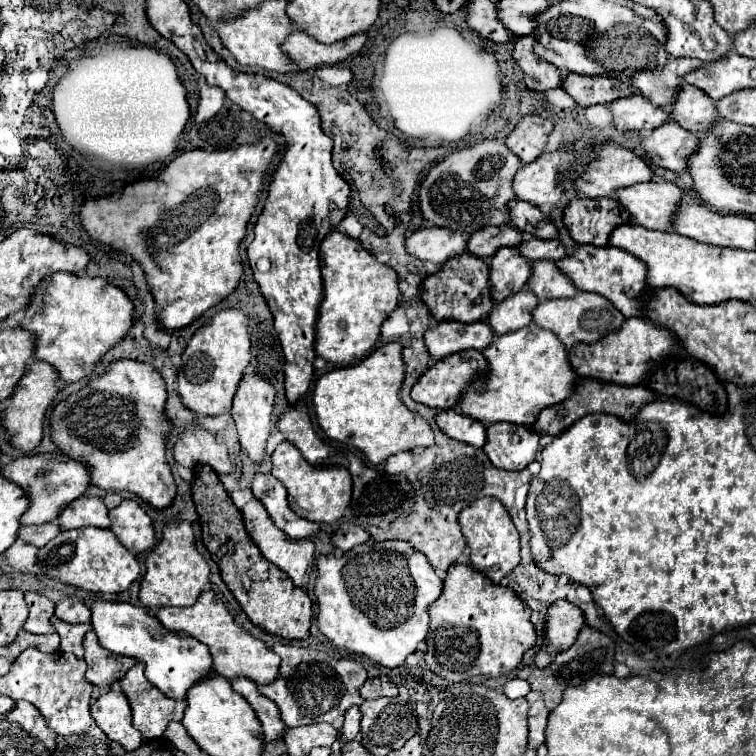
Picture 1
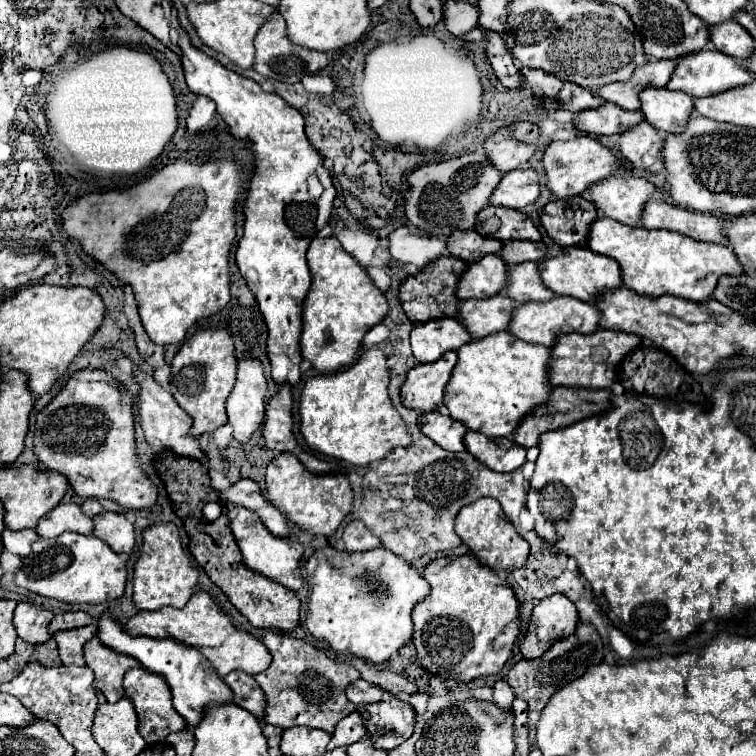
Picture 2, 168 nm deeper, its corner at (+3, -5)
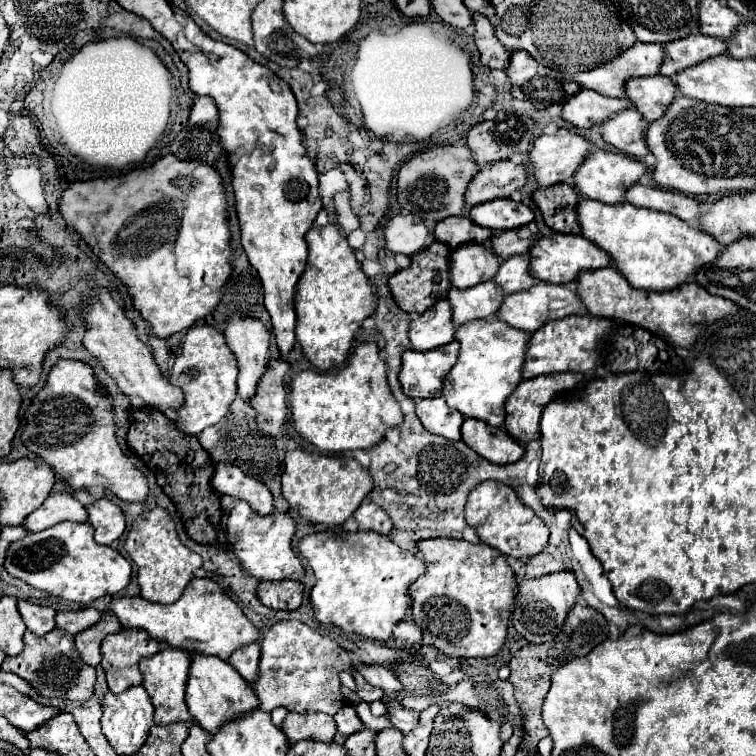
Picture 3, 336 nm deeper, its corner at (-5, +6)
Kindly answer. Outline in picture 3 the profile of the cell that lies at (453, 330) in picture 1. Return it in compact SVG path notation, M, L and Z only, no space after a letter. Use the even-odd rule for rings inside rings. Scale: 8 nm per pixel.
M438 300L432 308L428 308L428 312L412 320L408 328L408 338L414 350L426 352L452 342L454 330L456 328L452 324L452 310L448 300Z

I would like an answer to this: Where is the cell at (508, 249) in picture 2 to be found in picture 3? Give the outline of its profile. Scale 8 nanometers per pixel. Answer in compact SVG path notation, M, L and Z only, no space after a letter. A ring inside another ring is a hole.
M534 222L526 224L526 228L530 228L530 232L532 232L532 236L526 238L526 240L522 240L522 238L516 234L516 230L496 232L496 234L492 236L492 242L490 242L492 252L494 252L496 256L504 258L504 260L510 258L510 256L516 256L516 254L526 254L528 248L530 248L530 246L534 244L534 240L538 238L538 228L536 228Z

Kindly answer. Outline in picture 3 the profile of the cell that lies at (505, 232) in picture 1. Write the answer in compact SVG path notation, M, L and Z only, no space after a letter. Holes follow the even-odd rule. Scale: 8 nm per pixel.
M448 216L446 220L436 222L432 234L438 242L448 244L452 250L456 250L468 242L488 244L488 240L492 238L492 232L488 228L474 224L466 216Z

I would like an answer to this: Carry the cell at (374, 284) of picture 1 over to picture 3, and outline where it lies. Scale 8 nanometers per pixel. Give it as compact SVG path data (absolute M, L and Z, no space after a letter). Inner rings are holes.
M328 224L324 228L312 228L306 232L304 240L308 244L310 268L304 270L296 284L296 342L314 368L328 372L346 362L356 330L376 308L376 294L338 226Z

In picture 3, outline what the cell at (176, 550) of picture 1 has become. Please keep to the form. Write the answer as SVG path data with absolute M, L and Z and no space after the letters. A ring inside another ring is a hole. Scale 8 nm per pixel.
M152 508L132 522L124 550L138 566L140 596L158 604L172 604L180 598L186 584L192 580L192 572L202 566L202 558L178 540L174 522L164 508Z

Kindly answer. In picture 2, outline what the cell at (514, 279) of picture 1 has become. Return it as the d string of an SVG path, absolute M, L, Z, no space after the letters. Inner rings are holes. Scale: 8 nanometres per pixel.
M486 255L484 259L468 265L460 275L456 289L458 299L488 299L498 295L508 285L508 265L500 255Z

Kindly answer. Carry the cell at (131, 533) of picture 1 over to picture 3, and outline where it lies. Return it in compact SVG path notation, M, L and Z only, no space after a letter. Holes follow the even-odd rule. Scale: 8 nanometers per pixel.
M102 498L96 500L94 504L88 504L86 510L88 510L88 522L94 528L94 540L98 544L110 544L122 536L126 520L116 504Z

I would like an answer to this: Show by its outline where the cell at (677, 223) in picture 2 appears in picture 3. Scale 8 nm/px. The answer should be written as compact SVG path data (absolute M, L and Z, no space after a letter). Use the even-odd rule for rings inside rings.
M634 184L626 192L626 200L634 206L640 206L640 208L650 208L650 210L674 214L692 226L698 224L698 216L702 214L702 206L692 196L686 196L682 192L664 190L658 186Z

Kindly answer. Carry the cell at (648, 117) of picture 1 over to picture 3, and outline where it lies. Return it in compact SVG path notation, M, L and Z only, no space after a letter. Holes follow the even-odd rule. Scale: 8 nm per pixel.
M580 90L562 106L562 118L576 128L592 128L626 108L632 108L628 98L608 98L594 90Z

